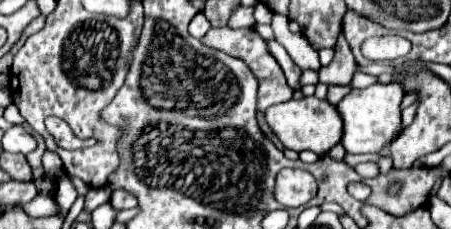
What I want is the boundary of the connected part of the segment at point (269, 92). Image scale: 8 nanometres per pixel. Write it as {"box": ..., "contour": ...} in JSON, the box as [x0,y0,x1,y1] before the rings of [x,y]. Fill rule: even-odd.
{"box":[202,26,294,112],"contour":[[[222,26],[222,28],[210,28],[206,32],[206,36],[202,38],[202,44],[204,46],[210,46],[214,50],[220,50],[220,52],[226,52],[230,56],[236,56],[236,58],[244,58],[244,62],[252,68],[252,72],[258,76],[260,80],[260,90],[258,90],[258,110],[264,112],[266,108],[270,108],[272,104],[280,104],[280,102],[286,102],[294,96],[294,90],[286,84],[286,78],[284,78],[284,72],[280,70],[278,62],[268,54],[266,50],[266,42],[252,30],[252,28],[240,28],[240,30],[234,30],[230,26]]]}

